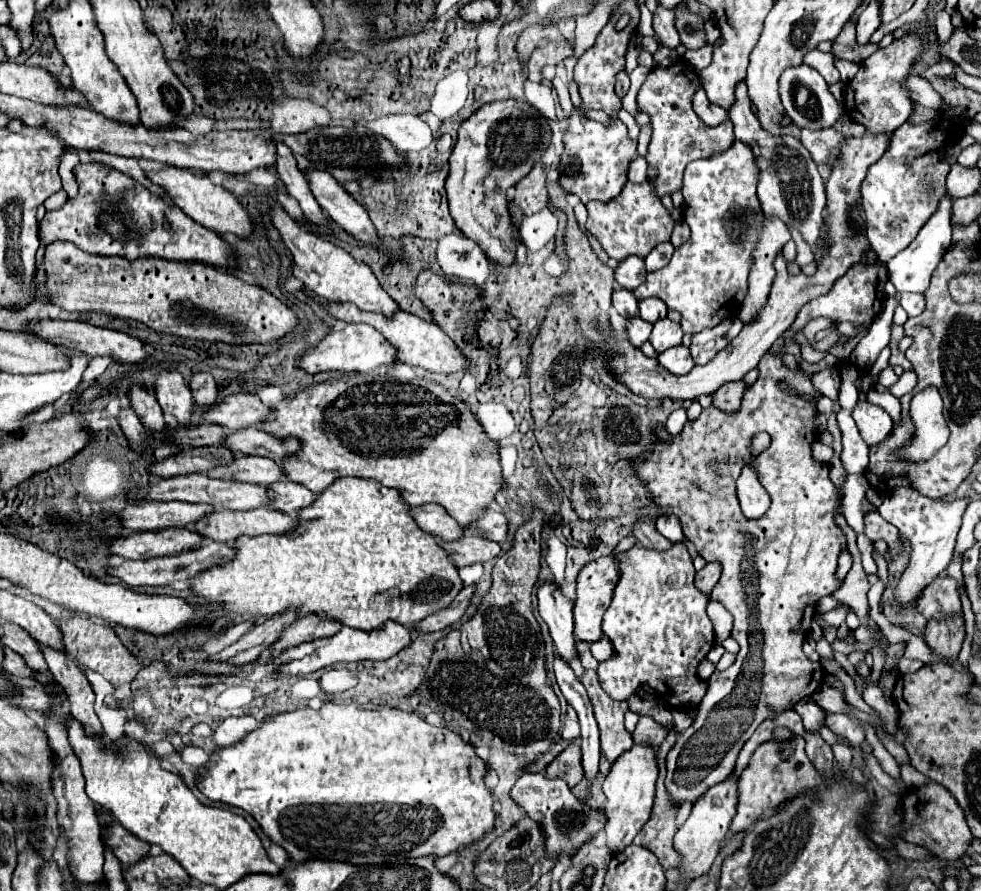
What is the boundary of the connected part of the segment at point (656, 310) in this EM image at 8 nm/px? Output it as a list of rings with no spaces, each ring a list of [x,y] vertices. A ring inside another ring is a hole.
[[[649,297],[639,303],[639,315],[641,315],[641,319],[645,319],[649,323],[657,323],[657,319],[667,317],[667,307],[665,307],[665,303],[661,303],[661,299]]]

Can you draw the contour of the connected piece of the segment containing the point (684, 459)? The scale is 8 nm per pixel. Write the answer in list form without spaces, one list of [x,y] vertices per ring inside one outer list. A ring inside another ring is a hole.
[[[765,355],[759,361],[759,379],[745,389],[739,411],[725,413],[711,405],[703,409],[695,421],[687,421],[679,435],[667,441],[655,439],[651,449],[643,451],[629,463],[639,481],[645,483],[661,513],[671,513],[681,521],[683,533],[695,543],[697,553],[707,561],[721,563],[721,579],[713,587],[709,599],[721,603],[733,615],[731,637],[741,645],[735,663],[709,677],[709,689],[699,705],[697,717],[691,727],[681,733],[667,755],[665,785],[677,805],[683,801],[693,803],[703,791],[707,791],[709,785],[725,779],[729,771],[733,771],[743,743],[753,735],[761,721],[765,721],[771,711],[789,709],[803,697],[813,695],[822,685],[817,682],[824,680],[821,664],[809,661],[801,651],[801,645],[813,622],[817,601],[831,595],[841,585],[841,581],[835,579],[835,569],[839,553],[847,549],[847,537],[835,523],[835,511],[841,497],[829,477],[829,465],[815,461],[811,453],[811,445],[817,441],[819,431],[815,425],[815,399],[823,397],[813,387],[813,375],[815,373],[805,371],[801,365],[797,365],[797,371],[789,369],[781,355]],[[759,431],[767,431],[771,435],[771,445],[757,457],[751,457],[749,447]],[[747,463],[755,465],[759,483],[771,491],[771,507],[761,519],[747,519],[739,507],[735,481],[741,475],[741,467]]]

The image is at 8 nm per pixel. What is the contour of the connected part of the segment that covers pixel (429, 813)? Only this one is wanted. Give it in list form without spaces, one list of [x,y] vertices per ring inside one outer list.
[[[327,703],[321,709],[297,709],[291,713],[281,713],[273,721],[263,723],[259,729],[249,733],[239,743],[219,749],[213,755],[213,765],[207,763],[205,771],[201,773],[203,779],[199,789],[211,799],[221,801],[227,805],[235,805],[245,809],[255,817],[261,825],[263,833],[273,841],[279,843],[293,861],[305,859],[329,859],[329,861],[347,861],[353,865],[365,863],[403,863],[403,859],[423,857],[423,855],[447,855],[457,851],[459,847],[469,845],[475,839],[483,839],[487,831],[493,829],[495,811],[493,811],[493,789],[485,785],[487,763],[475,755],[475,747],[469,741],[463,741],[461,735],[449,731],[447,727],[433,727],[425,719],[421,719],[415,711],[401,711],[393,707],[383,707],[375,703]]]

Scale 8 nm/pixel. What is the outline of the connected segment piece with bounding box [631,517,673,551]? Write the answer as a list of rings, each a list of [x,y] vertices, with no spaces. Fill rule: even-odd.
[[[643,517],[643,519],[639,519],[639,521],[635,523],[635,527],[633,527],[631,533],[633,533],[633,535],[639,539],[639,543],[641,543],[643,547],[647,547],[647,549],[655,549],[655,551],[667,551],[667,549],[671,549],[671,547],[673,547],[671,541],[665,539],[663,535],[659,535],[659,533],[655,531],[653,523],[655,523],[655,519]]]

